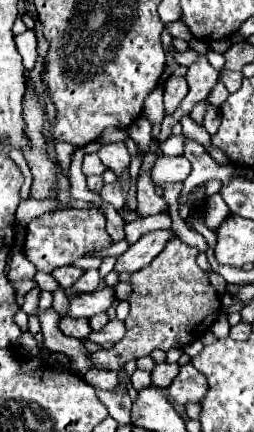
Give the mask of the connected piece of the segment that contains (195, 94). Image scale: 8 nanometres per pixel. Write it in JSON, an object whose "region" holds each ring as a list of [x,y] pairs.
{"region":[[[192,38],[192,40],[188,42],[188,46],[190,46],[190,50],[196,50],[196,52],[200,54],[200,58],[198,58],[194,64],[188,66],[186,80],[188,80],[190,90],[188,90],[186,98],[182,100],[182,104],[176,108],[176,112],[174,112],[174,114],[168,114],[168,116],[164,118],[162,130],[157,137],[158,140],[156,140],[158,146],[172,134],[172,126],[176,124],[176,122],[179,122],[182,116],[190,114],[190,110],[192,110],[200,100],[206,98],[206,94],[210,92],[210,88],[214,86],[214,82],[218,82],[218,74],[220,74],[220,72],[214,70],[214,68],[208,64],[208,60],[206,60],[208,44],[202,42],[202,40],[198,40],[198,38]]]}

